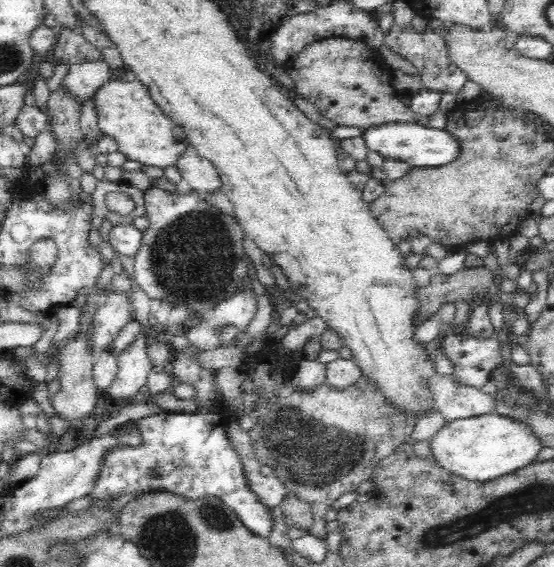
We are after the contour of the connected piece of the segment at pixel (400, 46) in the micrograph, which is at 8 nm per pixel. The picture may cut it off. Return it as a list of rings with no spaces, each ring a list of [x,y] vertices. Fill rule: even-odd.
[[[394,23],[386,32],[384,32],[384,45],[391,51],[400,54],[401,57],[411,61],[422,79],[422,85],[425,88],[439,93],[459,93],[463,85],[469,81],[467,73],[463,72],[449,56],[449,44],[447,38],[442,33],[437,32],[431,26],[425,27],[421,33],[413,27],[401,27]]]

